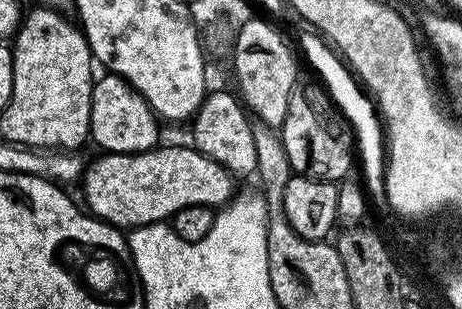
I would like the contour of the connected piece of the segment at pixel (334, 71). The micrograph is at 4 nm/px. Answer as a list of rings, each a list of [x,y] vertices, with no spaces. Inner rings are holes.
[[[316,31],[305,32],[309,33],[302,35],[301,49],[305,52],[306,59],[313,64],[314,71],[325,80],[325,85],[329,88],[334,103],[341,108],[340,116],[349,122],[355,134],[355,145],[359,150],[360,164],[362,161],[366,171],[373,173],[373,178],[369,181],[370,187],[377,191],[384,190],[383,158],[386,156],[387,149],[383,144],[383,125],[379,120],[378,110],[375,108],[374,102],[367,96],[366,90],[359,84],[358,78],[351,72],[348,64],[331,48],[330,42]]]

